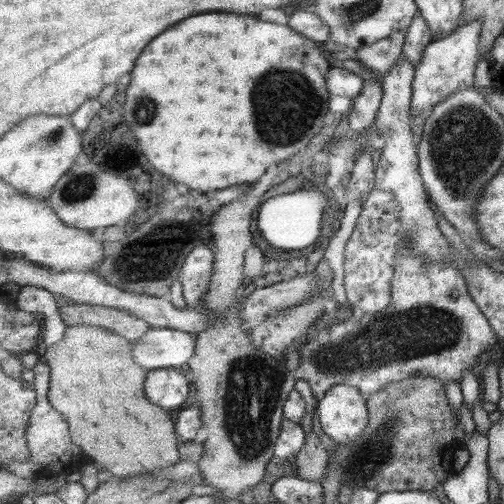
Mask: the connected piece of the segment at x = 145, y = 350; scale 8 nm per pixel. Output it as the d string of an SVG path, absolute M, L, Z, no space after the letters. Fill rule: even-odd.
M149 328L134 343L135 360L148 371L188 364L196 351L194 334L171 328Z

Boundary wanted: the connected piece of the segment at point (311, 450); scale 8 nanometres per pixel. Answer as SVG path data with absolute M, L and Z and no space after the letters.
M307 433L305 444L299 451L301 478L323 484L329 461L330 454L323 448L319 434Z

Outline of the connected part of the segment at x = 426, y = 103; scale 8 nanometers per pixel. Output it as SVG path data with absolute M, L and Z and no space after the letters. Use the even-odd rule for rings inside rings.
M476 18L470 23L462 23L451 35L431 41L426 48L424 59L416 67L412 118L415 115L427 118L438 102L454 92L477 84L476 70L481 59L480 42L482 42L483 25L483 19Z

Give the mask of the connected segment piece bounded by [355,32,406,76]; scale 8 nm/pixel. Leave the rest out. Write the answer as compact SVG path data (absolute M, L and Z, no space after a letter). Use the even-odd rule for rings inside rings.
M396 32L378 44L356 49L357 60L364 62L376 74L384 76L388 72L391 72L393 66L399 62L399 59L403 55L405 41L406 33Z

